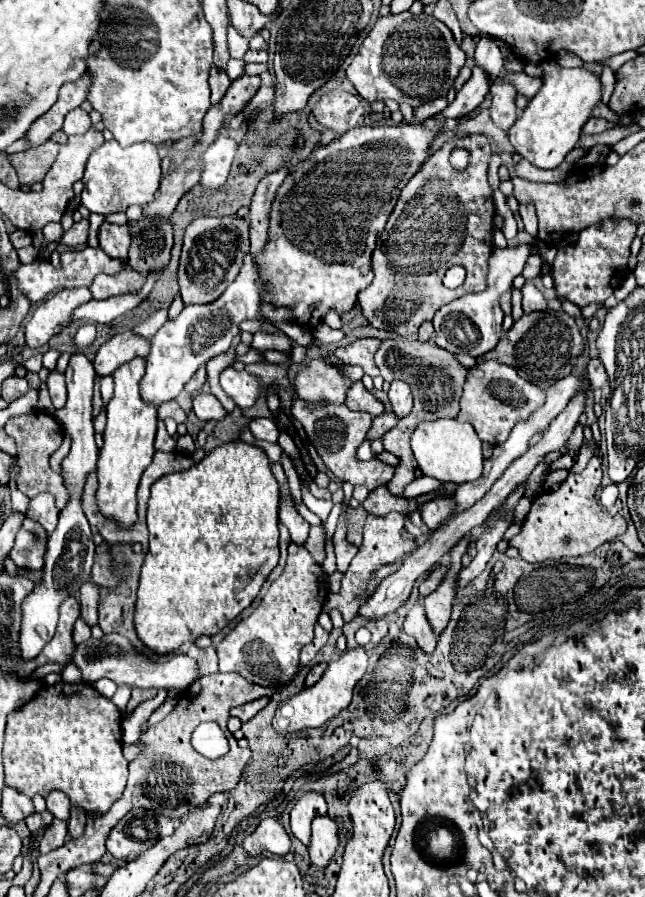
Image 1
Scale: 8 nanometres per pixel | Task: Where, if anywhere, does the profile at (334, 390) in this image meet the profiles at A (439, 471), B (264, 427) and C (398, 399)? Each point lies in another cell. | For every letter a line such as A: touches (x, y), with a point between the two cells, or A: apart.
A: apart
B: apart
C: apart

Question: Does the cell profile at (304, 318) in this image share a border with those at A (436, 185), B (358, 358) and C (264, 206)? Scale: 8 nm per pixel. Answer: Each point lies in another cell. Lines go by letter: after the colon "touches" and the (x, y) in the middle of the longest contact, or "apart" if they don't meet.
A: touches (383, 230)
B: apart
C: touches (269, 212)

